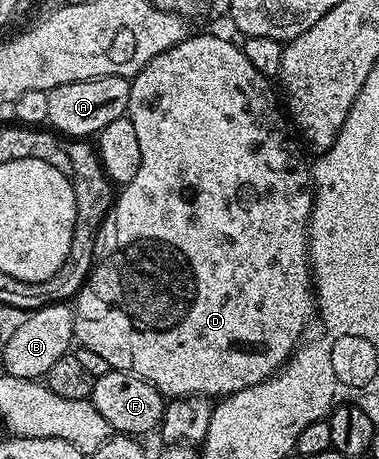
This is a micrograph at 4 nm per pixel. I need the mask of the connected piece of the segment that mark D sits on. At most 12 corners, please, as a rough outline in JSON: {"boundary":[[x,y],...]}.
{"boundary":[[240,44],[129,82],[76,344],[162,397],[314,320],[310,162]]}

